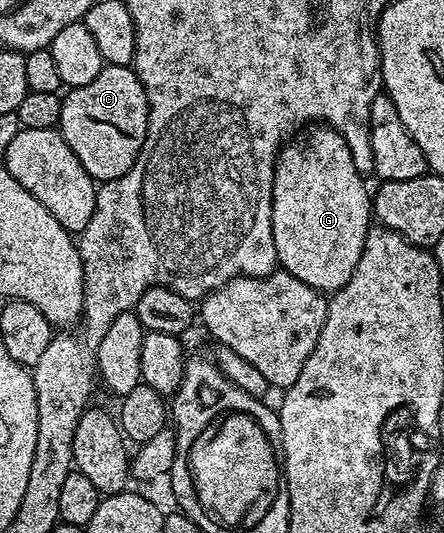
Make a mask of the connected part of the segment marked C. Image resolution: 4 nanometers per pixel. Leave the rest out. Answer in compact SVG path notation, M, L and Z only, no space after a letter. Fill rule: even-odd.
M105 65L83 87L69 89L61 97L61 124L63 139L79 155L79 163L93 180L104 183L119 179L131 171L147 139L149 100L137 73L128 65Z

